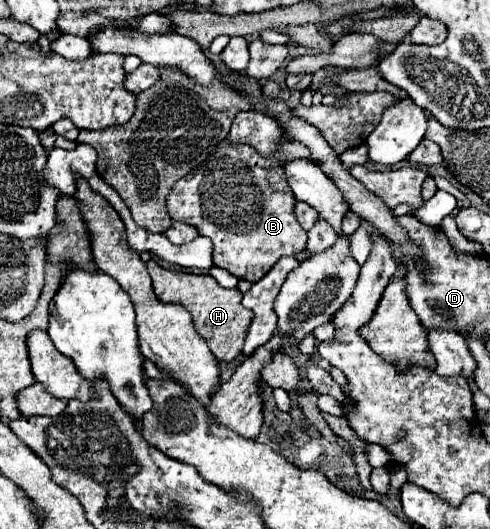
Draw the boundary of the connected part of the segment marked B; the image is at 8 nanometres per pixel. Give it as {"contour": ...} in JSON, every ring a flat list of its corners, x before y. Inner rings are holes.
{"contour":[[282,134,280,148,276,152,270,152,268,156,256,154,256,148,248,144,240,144,240,142,232,144,224,140,202,168,190,172,188,176,180,178,176,186,172,186,168,194,168,202,166,202,168,214,170,218,178,222,198,228,202,236,208,236,212,240,214,264,218,268,228,270,240,280,258,282,274,266,276,260,284,256,296,256,300,250,306,248,306,240,308,240,306,232,302,230,302,226,298,224,294,216,296,198,288,186,288,178,284,178,284,162,296,160,298,154,300,154,300,160,314,162,310,156,310,150,302,142,288,138,286,134]]}

